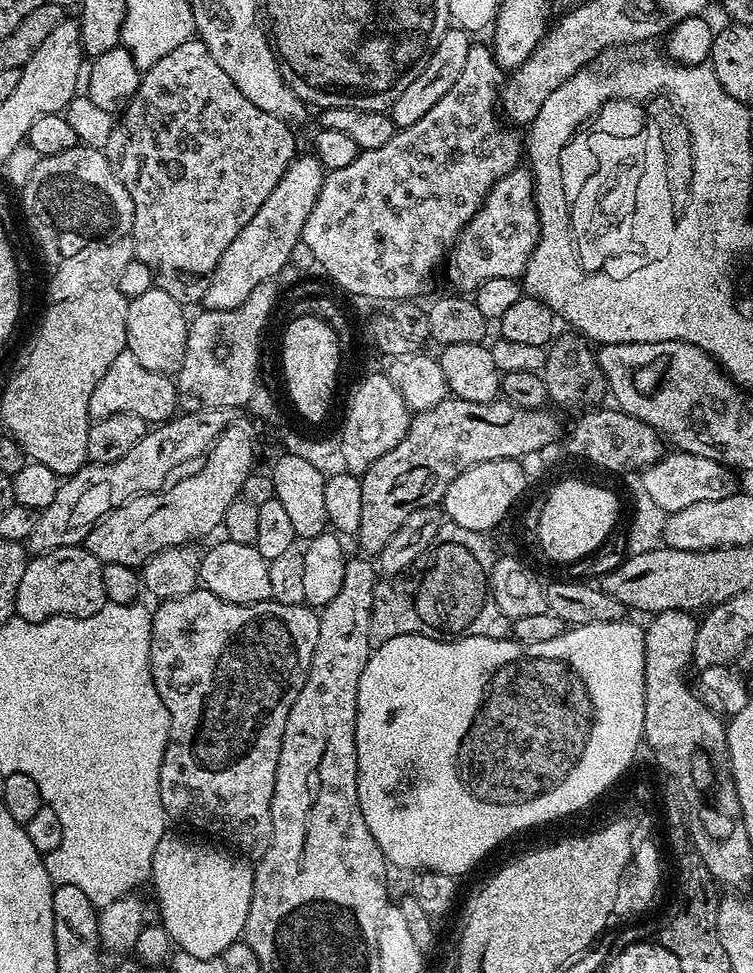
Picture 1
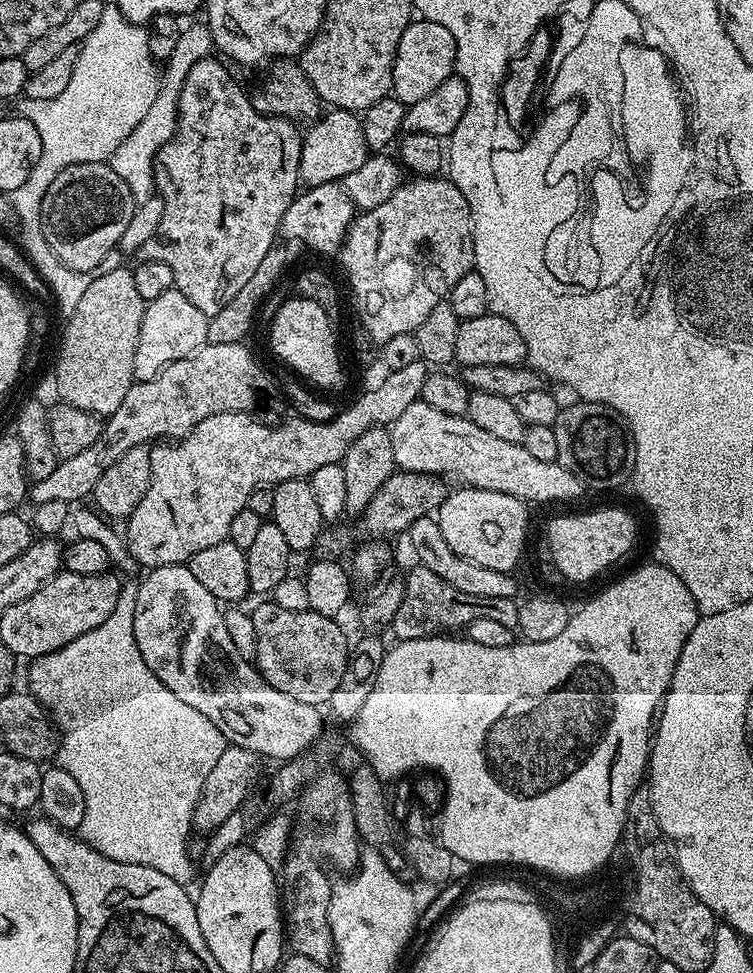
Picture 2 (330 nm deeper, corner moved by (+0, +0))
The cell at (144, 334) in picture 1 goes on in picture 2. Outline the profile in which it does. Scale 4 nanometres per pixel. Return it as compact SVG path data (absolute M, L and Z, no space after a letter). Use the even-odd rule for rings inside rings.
M175 290L147 301L138 334L138 350L134 350L133 381L154 378L166 370L170 362L178 362L178 358L190 358L190 354L208 343L209 319L209 316L202 314L202 310L198 310L198 306L194 306L194 302L190 302L190 298L186 298L186 294Z

